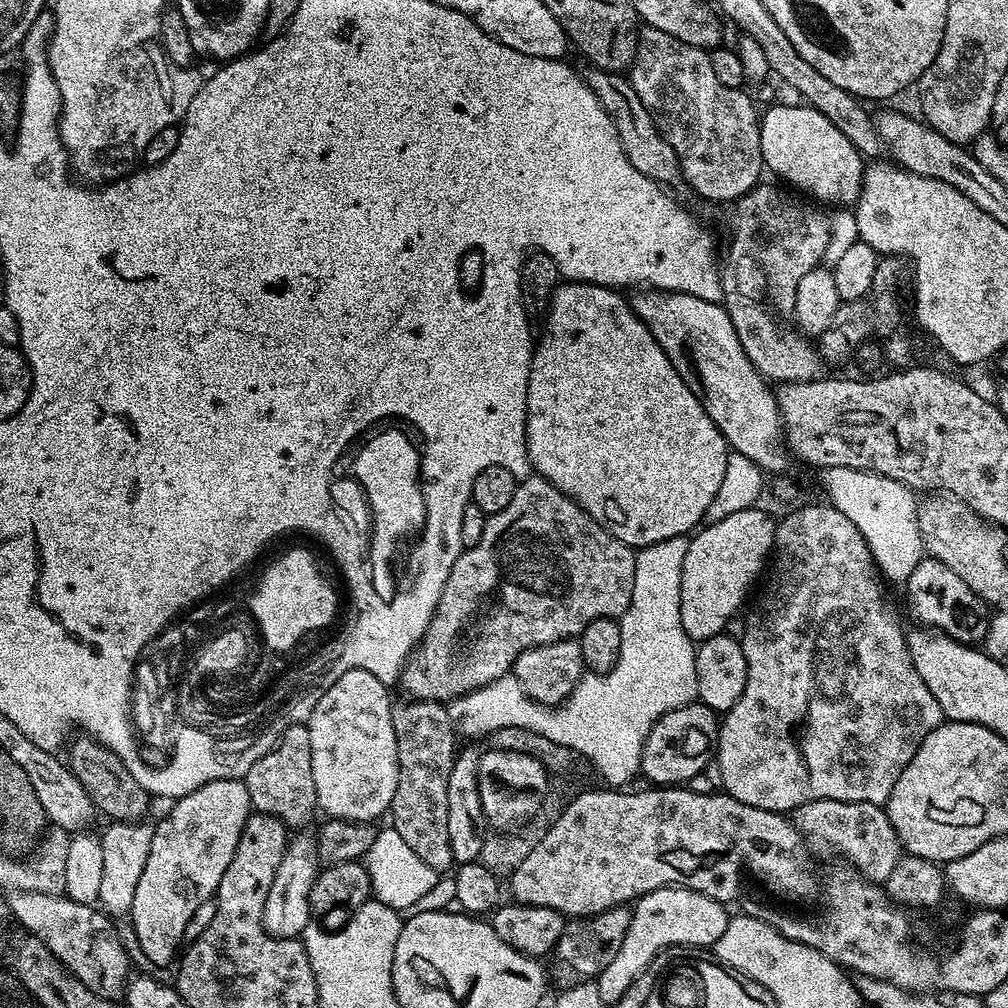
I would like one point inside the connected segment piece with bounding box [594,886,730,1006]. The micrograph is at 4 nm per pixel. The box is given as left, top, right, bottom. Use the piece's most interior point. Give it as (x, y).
(666, 918)

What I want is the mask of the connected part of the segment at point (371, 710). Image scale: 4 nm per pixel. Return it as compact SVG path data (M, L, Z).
M365 668L346 671L322 696L306 721L310 734L310 762L314 774L314 790L319 811L338 820L379 821L379 816L392 807L394 790L398 786L400 756L396 743L396 728L392 724L394 705L388 697L389 685L384 684Z

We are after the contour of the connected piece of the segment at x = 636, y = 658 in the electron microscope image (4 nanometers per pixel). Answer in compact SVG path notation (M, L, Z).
M688 536L666 538L636 552L636 569L630 606L619 617L620 652L616 664L608 672L588 672L581 676L567 701L552 707L532 700L522 690L515 675L503 676L468 694L474 702L474 718L484 734L498 727L518 726L536 731L551 741L569 747L576 756L588 759L600 771L601 781L612 786L624 786L640 769L640 755L650 730L670 710L691 704L696 695L696 649L697 645L682 630L680 617L680 587L682 586L682 562L686 562Z

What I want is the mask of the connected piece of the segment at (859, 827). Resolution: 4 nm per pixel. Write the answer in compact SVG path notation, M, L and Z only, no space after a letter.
M811 800L794 809L796 829L805 837L821 840L828 848L841 852L843 859L855 868L859 875L873 882L887 882L890 870L902 855L900 839L887 811L879 804L846 802L845 800Z

